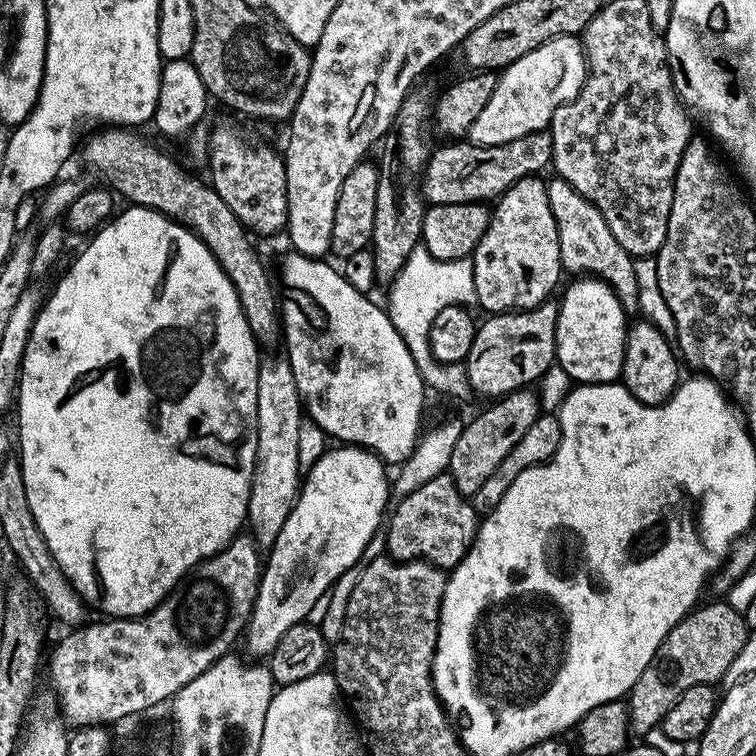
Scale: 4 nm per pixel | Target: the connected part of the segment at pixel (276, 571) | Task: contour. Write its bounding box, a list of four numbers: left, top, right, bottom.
[242,447,389,653]

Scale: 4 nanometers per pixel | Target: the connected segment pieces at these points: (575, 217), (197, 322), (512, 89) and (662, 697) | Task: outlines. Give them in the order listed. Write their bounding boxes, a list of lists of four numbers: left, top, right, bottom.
[[547,178,642,314],[18,207,262,618],[467,36,588,146],[626,604,750,734]]

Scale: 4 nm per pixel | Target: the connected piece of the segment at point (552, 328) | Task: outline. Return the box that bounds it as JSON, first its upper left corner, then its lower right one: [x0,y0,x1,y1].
[466,298,559,398]

